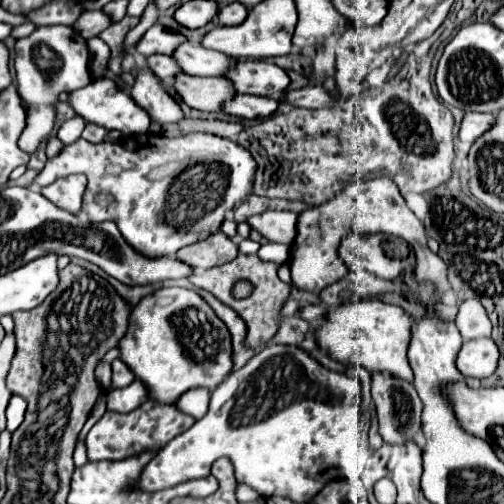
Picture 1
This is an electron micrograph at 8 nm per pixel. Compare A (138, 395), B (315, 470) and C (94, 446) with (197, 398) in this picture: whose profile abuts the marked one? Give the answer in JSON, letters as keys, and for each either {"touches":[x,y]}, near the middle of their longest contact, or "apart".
{"A":"apart","B":{"touches":[207,407]},"C":{"touches":[184,412]}}

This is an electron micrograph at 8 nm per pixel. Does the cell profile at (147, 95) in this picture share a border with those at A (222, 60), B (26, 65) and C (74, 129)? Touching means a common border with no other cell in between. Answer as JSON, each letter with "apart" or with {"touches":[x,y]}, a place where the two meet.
{"A":"apart","B":"apart","C":"apart"}

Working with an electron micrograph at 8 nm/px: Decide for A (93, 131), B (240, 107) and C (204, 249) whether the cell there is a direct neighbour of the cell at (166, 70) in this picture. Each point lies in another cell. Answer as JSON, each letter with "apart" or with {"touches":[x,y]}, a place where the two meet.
{"A":"apart","B":"apart","C":"apart"}

